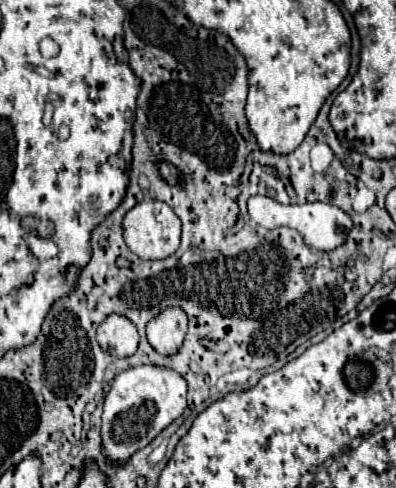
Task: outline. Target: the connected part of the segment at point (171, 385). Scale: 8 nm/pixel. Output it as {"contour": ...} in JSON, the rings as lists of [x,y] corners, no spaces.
{"contour":[[[132,366],[116,374],[110,392],[106,394],[102,414],[102,442],[108,460],[124,462],[136,450],[148,446],[170,422],[186,408],[188,382],[170,366]]]}

